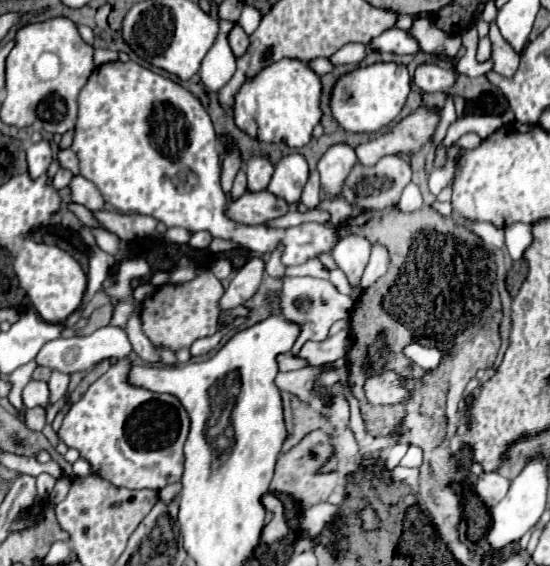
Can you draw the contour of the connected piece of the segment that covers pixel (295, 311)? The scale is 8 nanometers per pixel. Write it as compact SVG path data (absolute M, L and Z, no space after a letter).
M284 278L282 280L282 314L286 320L298 322L302 324L302 334L298 336L294 348L292 348L292 356L300 356L300 348L302 344L306 344L306 340L314 340L314 342L322 342L328 338L328 330L336 320L346 320L350 316L354 302L340 294L328 280L318 280L318 278Z

